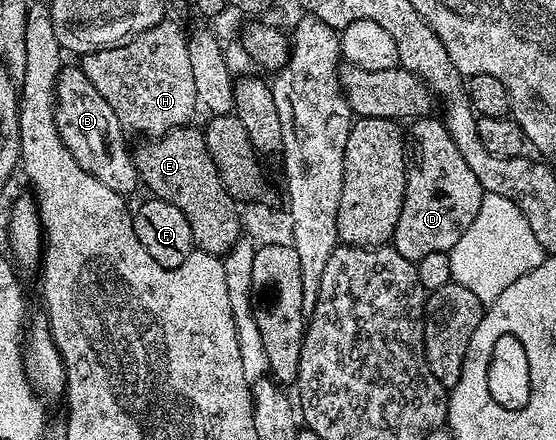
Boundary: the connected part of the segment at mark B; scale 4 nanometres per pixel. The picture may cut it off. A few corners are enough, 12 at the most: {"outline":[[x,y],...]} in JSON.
{"outline":[[61,66],[54,121],[86,173],[128,197],[136,164],[83,66]]}

